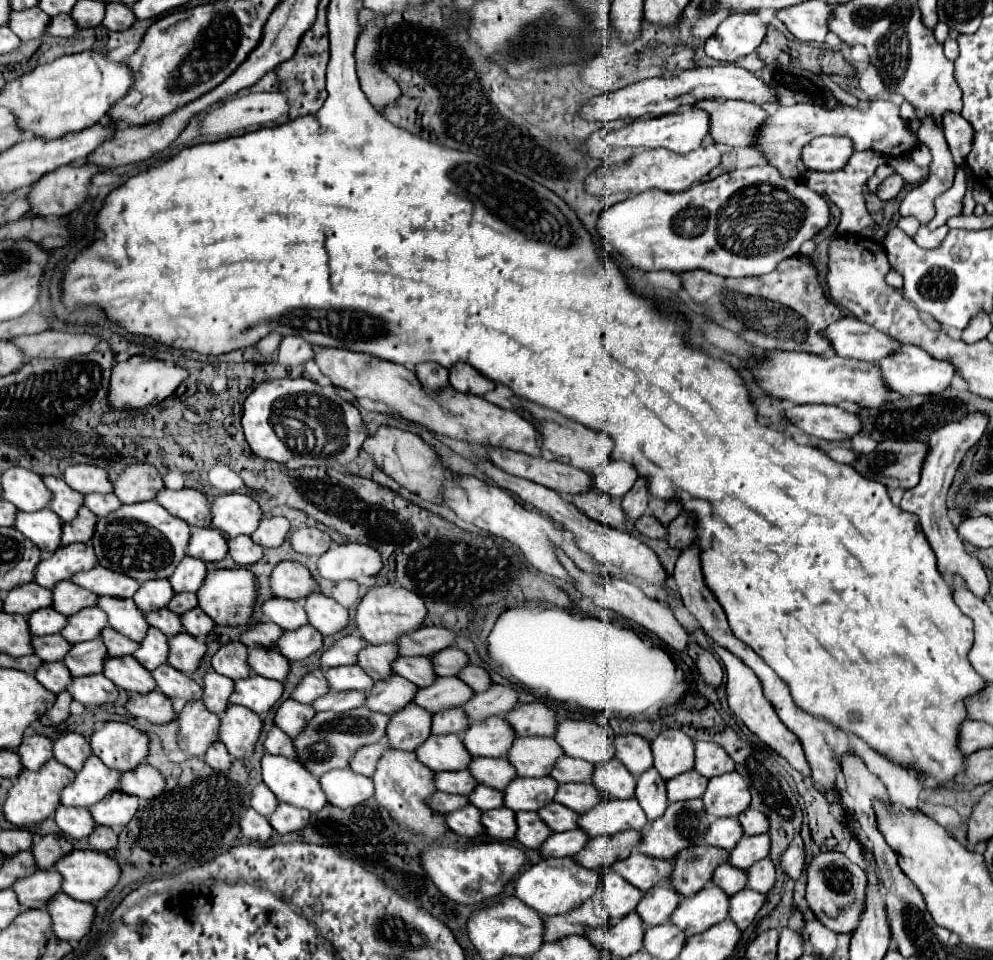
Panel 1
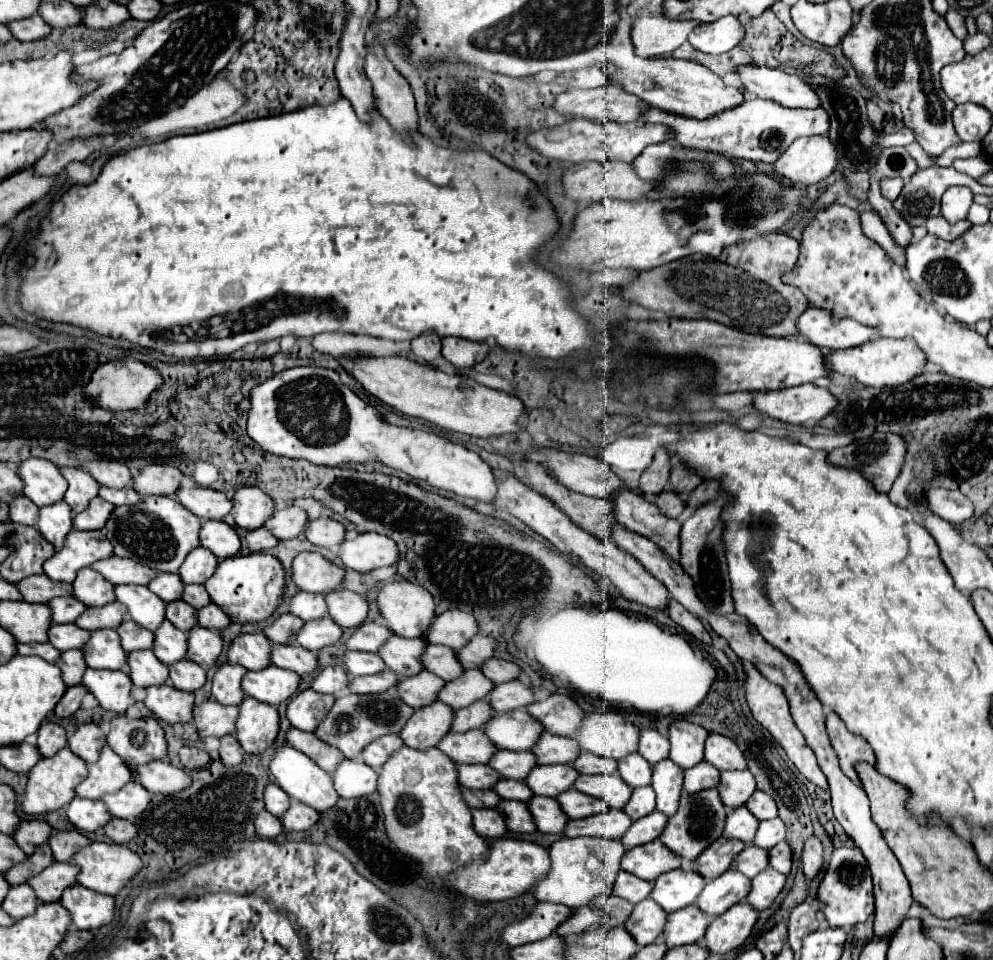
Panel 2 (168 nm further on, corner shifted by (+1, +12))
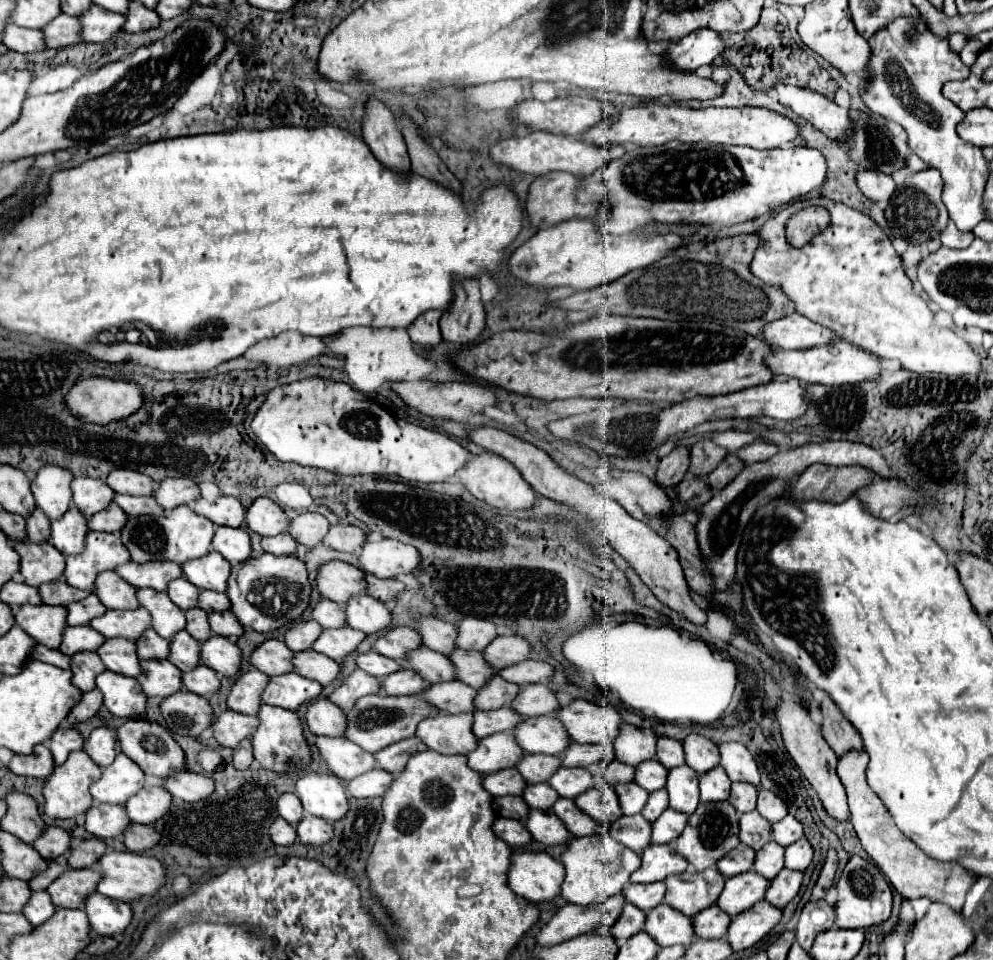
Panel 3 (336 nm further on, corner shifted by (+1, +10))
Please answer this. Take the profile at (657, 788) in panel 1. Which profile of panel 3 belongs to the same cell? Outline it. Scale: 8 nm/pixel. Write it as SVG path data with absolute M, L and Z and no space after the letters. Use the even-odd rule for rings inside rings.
M679 765L667 773L665 789L669 793L669 807L681 813L691 815L699 805L699 789L697 789L699 775L687 767Z

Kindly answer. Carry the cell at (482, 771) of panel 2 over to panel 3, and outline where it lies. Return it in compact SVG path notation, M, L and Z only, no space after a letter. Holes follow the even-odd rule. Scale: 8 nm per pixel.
M503 769L491 775L483 775L483 787L493 797L499 795L521 795L525 787L525 779L515 769Z

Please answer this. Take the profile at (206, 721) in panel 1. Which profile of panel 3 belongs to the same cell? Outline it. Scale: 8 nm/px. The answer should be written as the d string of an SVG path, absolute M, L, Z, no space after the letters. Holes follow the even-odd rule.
M223 711L221 715L217 715L213 719L213 737L221 747L231 747L235 749L239 745L239 741L247 739L255 727L257 727L257 719L249 717L249 715L241 715L237 711Z

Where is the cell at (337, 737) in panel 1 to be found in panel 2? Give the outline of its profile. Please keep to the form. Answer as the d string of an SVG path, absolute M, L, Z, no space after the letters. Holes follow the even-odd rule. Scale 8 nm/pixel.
M389 689L379 695L343 695L335 701L331 713L327 719L319 725L319 731L315 735L343 751L347 759L357 759L361 751L375 739L387 735L387 733L399 733L407 719L413 715L413 707L405 705L395 689Z

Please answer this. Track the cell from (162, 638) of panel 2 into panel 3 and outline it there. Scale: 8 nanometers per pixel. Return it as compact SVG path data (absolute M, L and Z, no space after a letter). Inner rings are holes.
M179 631L175 637L171 637L167 661L171 661L181 671L191 671L199 665L199 647L201 645L187 631Z

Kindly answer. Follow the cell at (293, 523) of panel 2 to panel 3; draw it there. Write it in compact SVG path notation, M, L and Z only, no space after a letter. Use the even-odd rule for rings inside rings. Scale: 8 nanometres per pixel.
M305 511L305 513L297 513L291 517L289 521L289 529L287 533L297 541L297 543L303 543L303 545L319 545L323 535L329 531L329 521L319 515L319 513L311 513L311 511Z

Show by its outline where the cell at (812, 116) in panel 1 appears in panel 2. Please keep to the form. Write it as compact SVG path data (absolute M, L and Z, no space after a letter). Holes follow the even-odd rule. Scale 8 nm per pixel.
M747 99L743 105L735 105L733 109L721 111L707 119L691 119L677 113L669 113L663 109L647 109L641 115L643 123L663 123L671 127L675 133L675 141L683 147L695 149L713 149L727 157L741 157L759 163L775 163L779 155L803 135L817 135L829 129L825 109L787 109L775 101L765 99Z

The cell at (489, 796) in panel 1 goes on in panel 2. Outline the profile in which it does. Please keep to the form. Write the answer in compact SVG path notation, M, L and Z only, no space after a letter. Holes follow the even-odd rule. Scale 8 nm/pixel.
M501 779L493 787L493 791L499 793L503 799L515 799L515 801L523 801L523 803L527 803L533 797L533 791L527 787L527 783L515 781L515 779Z

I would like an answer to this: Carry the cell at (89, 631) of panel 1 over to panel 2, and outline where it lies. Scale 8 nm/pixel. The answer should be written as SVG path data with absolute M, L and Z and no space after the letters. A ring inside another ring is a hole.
M115 601L105 607L89 607L89 611L83 613L75 623L87 631L117 629L125 617L127 617L127 607Z

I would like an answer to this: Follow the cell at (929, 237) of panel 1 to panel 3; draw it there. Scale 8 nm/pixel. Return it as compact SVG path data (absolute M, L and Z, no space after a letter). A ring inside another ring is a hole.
M947 223L947 227L939 233L939 239L947 247L963 249L963 247L967 247L975 239L975 235L973 235L973 231L969 231L969 233L967 231L959 231L953 223Z

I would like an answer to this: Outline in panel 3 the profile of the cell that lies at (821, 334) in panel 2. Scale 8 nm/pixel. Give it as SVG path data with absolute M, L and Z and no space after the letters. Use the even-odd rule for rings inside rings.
M793 313L789 317L777 319L769 323L761 337L775 349L807 349L807 347L821 347L825 343L833 343L839 337L825 327L819 327L815 321L807 319L805 315Z

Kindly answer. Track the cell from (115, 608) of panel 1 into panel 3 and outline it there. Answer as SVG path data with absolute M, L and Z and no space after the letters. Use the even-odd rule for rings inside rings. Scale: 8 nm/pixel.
M137 589L137 601L151 613L151 629L155 629L157 635L171 639L185 627L183 611L165 593L155 589Z

